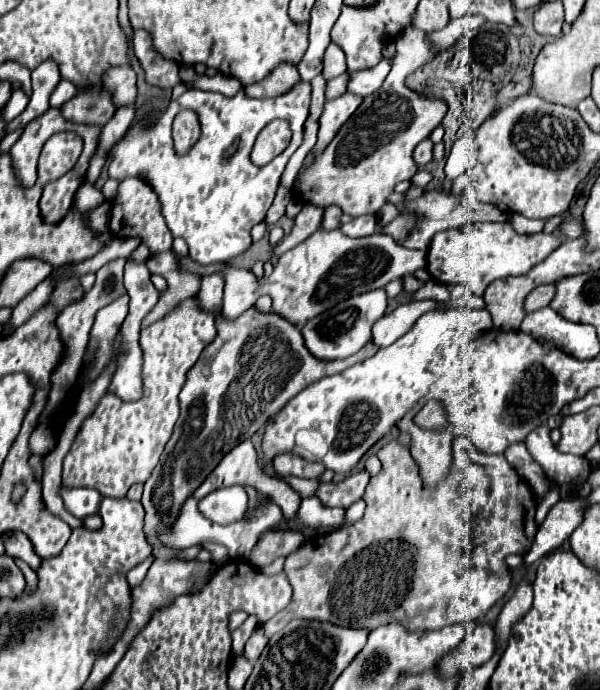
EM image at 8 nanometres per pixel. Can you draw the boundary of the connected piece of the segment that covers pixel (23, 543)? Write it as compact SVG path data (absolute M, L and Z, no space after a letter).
M10 530L2 536L4 542L4 550L6 556L10 558L20 558L22 562L26 562L32 570L38 570L38 566L42 564L42 558L38 558L38 554L34 554L32 542L26 538L26 534L18 532L18 530Z

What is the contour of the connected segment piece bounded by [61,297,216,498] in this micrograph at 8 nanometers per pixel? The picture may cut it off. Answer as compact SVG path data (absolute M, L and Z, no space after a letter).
M198 297L182 302L164 318L142 330L142 398L136 402L122 402L118 396L108 392L102 396L94 412L82 423L70 452L64 458L62 485L86 487L88 484L88 488L98 490L106 498L124 498L132 484L146 482L172 436L178 418L178 394L186 382L186 374L214 336L214 318L202 309Z

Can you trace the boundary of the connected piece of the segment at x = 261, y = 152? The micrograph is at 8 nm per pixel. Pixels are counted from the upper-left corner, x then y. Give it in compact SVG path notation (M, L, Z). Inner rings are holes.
M277 119L268 124L260 132L252 148L254 164L264 166L266 162L272 162L272 158L286 150L286 144L290 144L291 136L288 122Z

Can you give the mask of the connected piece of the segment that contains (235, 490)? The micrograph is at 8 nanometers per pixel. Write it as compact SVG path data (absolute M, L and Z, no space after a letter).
M242 486L220 488L198 502L198 510L204 518L216 524L232 524L240 520L248 510L248 494Z

